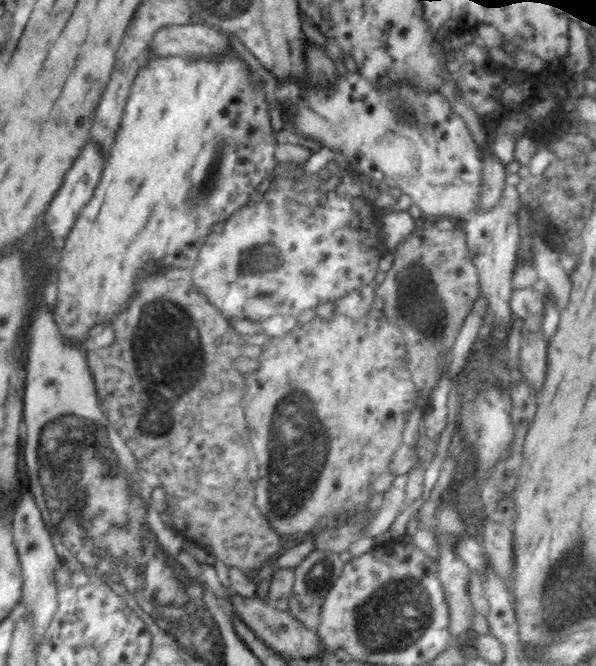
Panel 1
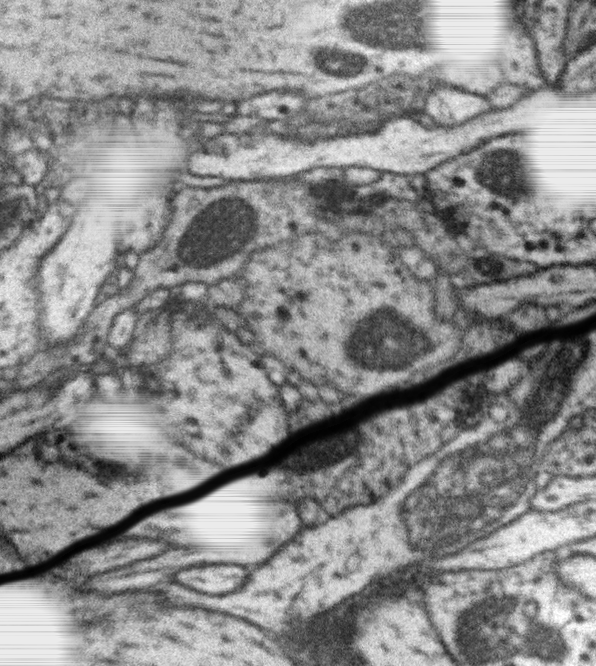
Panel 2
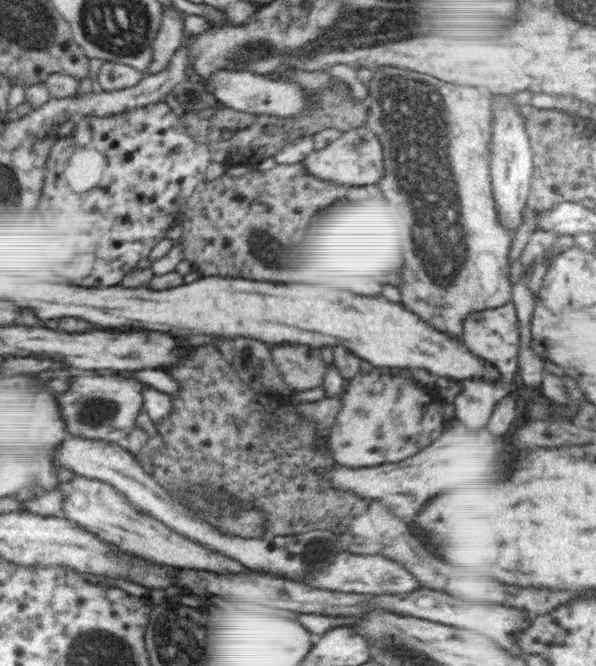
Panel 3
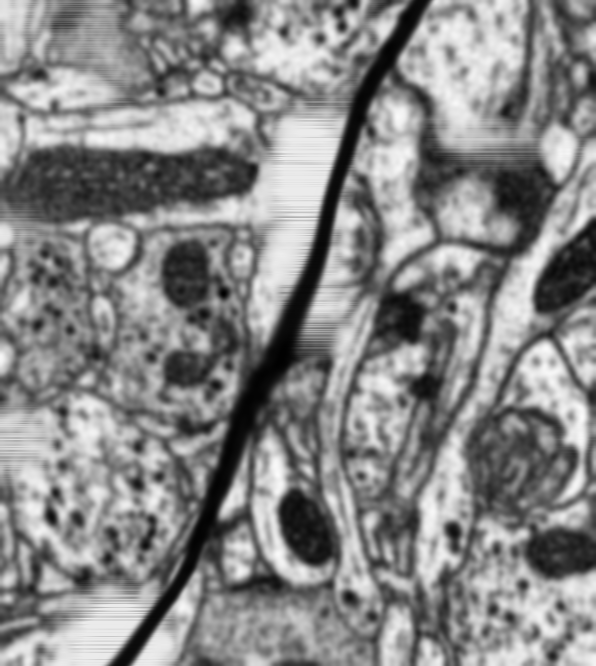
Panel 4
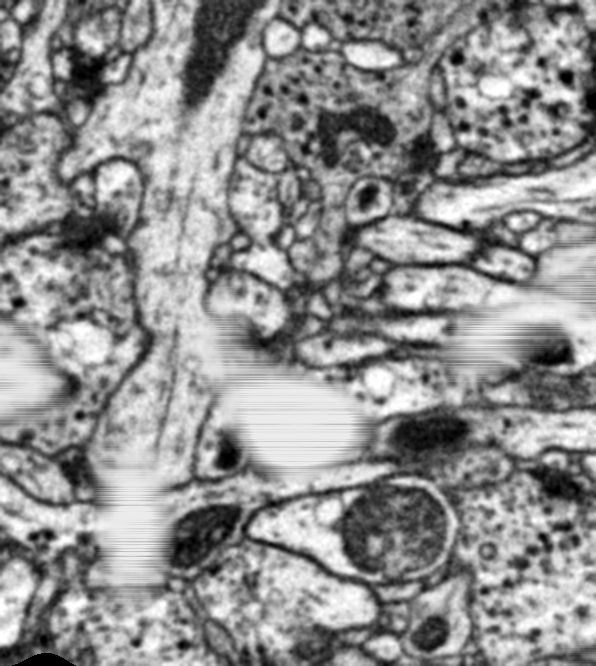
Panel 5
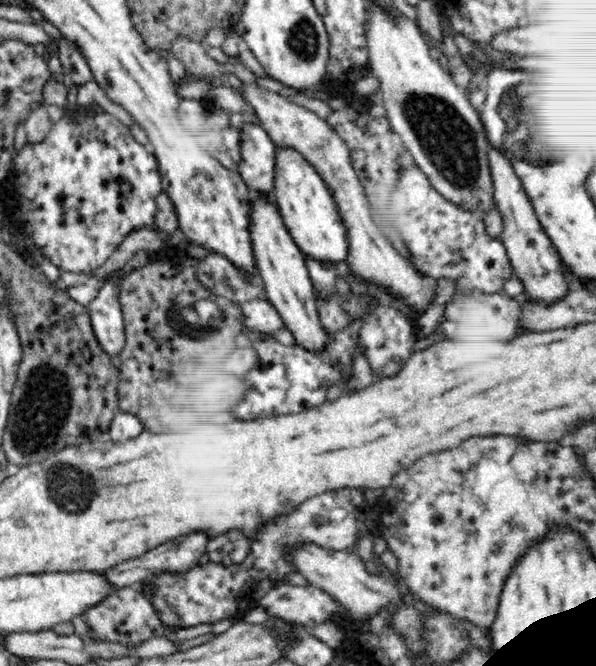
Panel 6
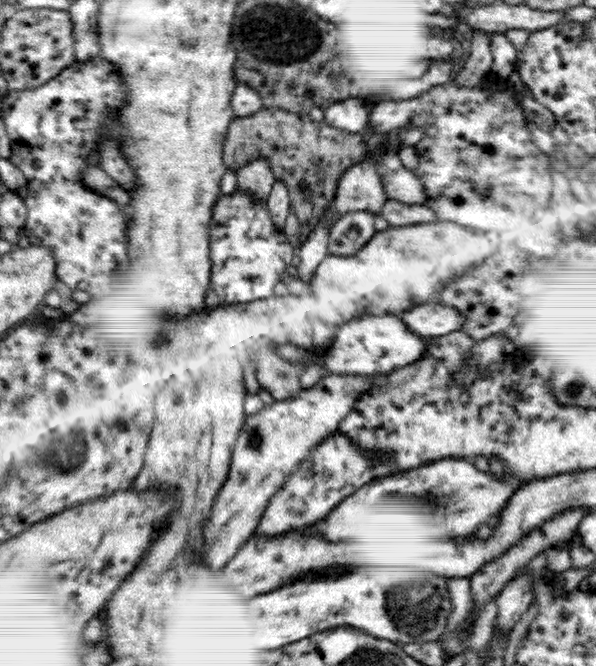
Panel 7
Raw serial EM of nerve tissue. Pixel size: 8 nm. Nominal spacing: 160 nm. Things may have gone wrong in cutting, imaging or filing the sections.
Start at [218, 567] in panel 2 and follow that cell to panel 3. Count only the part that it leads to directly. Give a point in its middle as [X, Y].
[339, 648]

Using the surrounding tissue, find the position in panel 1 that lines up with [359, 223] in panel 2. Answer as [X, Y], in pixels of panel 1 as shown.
[404, 453]

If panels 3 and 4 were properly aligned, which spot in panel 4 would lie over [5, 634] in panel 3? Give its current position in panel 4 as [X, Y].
[512, 657]

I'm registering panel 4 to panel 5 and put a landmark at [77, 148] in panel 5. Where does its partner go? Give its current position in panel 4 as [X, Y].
[247, 84]

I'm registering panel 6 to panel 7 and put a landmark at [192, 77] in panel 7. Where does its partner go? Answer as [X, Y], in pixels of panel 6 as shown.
[96, 487]

